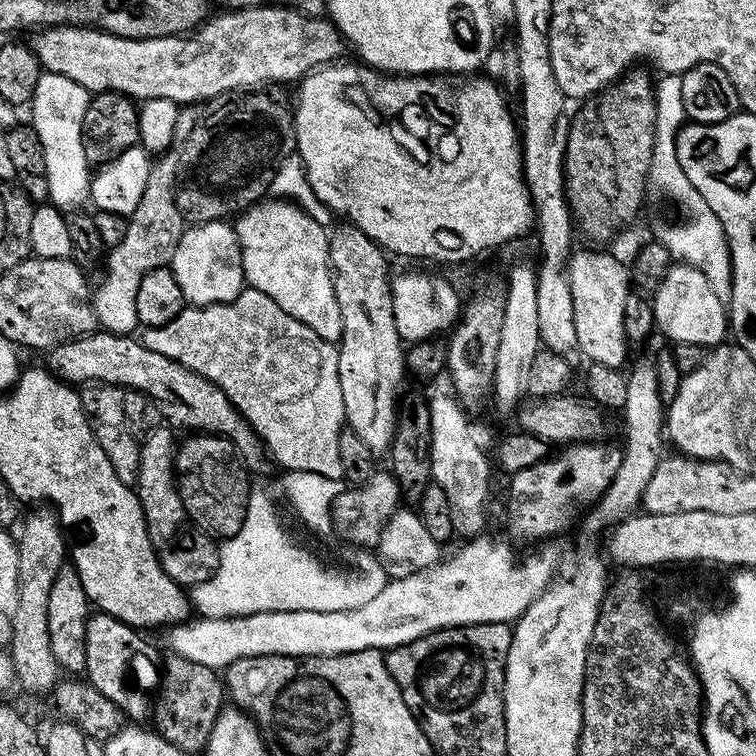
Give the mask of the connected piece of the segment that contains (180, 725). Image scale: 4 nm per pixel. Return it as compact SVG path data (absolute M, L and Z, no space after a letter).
M168 654L165 660L163 657L162 675L154 696L154 728L155 731L174 738L178 750L185 754L203 753L225 704L226 684L217 669L190 662L190 658L175 654Z

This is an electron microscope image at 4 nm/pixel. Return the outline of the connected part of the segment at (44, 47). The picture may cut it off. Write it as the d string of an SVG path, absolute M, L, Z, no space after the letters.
M261 4L242 11L218 12L191 34L155 36L152 39L124 39L91 26L52 25L39 29L30 40L30 47L45 71L66 76L93 95L118 92L138 102L164 97L178 106L192 106L217 99L231 93L228 92L230 90L258 88L267 85L264 84L266 82L296 82L308 72L337 61L341 57L342 37L335 25L324 18L308 17L303 11L293 8Z

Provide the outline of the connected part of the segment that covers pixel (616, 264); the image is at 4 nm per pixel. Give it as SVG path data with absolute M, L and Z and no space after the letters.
M573 251L568 258L568 285L572 295L574 310L574 330L578 330L578 346L581 353L591 363L602 366L614 366L623 369L624 359L630 352L630 345L623 332L623 316L626 310L626 298L630 291L630 272L616 256L608 252L580 252Z

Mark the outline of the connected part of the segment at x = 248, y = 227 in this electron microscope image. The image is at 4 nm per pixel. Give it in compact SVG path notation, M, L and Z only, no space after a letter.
M268 198L245 208L235 217L242 270L247 287L274 298L290 318L298 318L318 338L339 341L342 314L334 298L332 273L328 271L328 241L325 225L319 224L299 204L284 198Z

